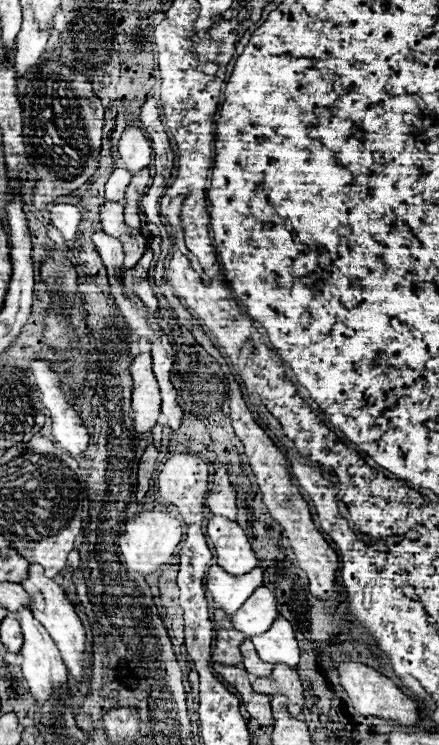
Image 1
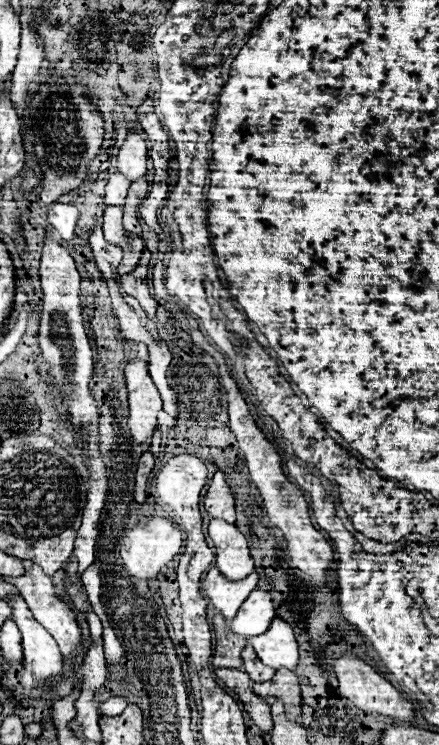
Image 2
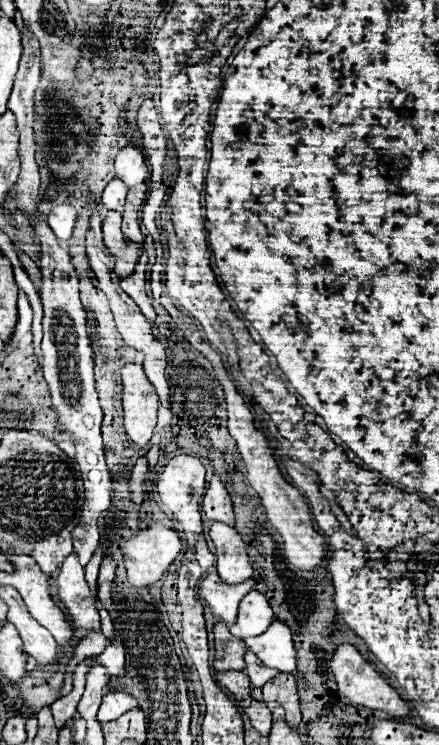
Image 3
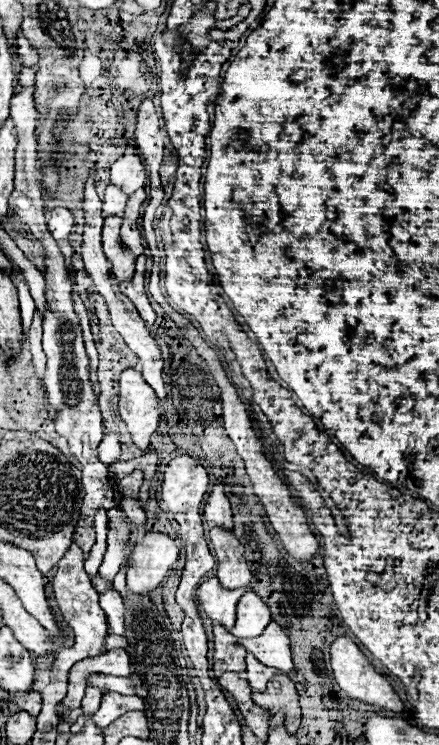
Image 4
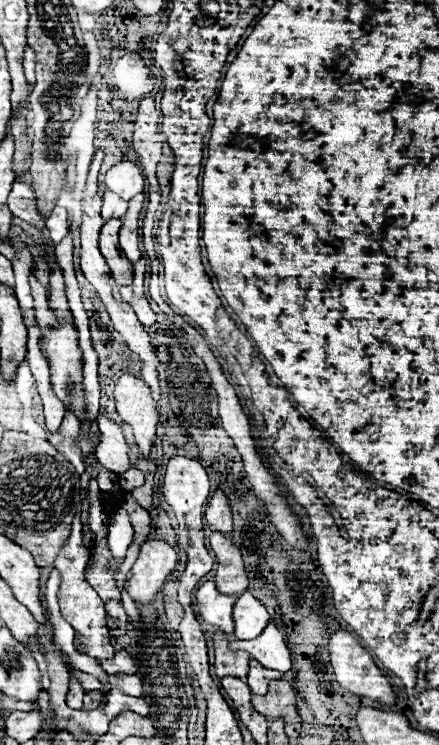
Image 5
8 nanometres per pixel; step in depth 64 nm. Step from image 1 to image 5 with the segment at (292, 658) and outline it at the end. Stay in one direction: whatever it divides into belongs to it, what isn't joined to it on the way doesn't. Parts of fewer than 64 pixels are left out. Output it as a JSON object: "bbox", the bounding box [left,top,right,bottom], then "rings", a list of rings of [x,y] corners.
{"bbox":[230,624,292,672],"rings":[[[268,624],[264,628],[264,632],[254,640],[230,642],[230,648],[232,650],[246,650],[252,658],[256,658],[264,668],[270,668],[270,670],[288,672],[292,668],[290,650],[286,646],[286,640],[274,624]]]}

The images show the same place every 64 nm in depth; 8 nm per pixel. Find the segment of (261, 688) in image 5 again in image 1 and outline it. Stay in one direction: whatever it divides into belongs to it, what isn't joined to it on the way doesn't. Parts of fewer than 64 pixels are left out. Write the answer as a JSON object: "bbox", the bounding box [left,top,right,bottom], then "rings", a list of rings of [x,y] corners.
{"bbox":[240,638,274,678],"rings":[[[246,638],[246,640],[240,644],[240,650],[242,650],[242,656],[244,656],[242,664],[244,664],[244,668],[248,670],[248,674],[252,674],[252,678],[268,676],[268,674],[272,672],[274,664],[268,664],[268,662],[264,664],[264,662],[258,658],[258,654],[256,654],[250,638]]]}

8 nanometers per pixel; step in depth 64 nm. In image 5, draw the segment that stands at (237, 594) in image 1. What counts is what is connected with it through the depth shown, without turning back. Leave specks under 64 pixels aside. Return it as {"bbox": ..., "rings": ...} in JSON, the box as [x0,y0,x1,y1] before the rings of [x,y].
{"bbox":[196,582,238,634],"rings":[[[204,582],[196,590],[196,602],[198,610],[202,614],[202,620],[212,626],[214,630],[222,630],[232,634],[234,630],[234,620],[232,620],[232,608],[236,604],[238,596],[236,594],[222,594],[216,590],[216,584]]]}

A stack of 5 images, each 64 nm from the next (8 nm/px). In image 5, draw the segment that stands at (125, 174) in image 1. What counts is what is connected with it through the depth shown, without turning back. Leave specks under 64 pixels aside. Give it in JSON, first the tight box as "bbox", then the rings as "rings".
{"bbox":[102,190,126,220],"rings":[[[106,190],[102,200],[104,200],[104,206],[102,206],[102,218],[104,220],[108,220],[108,218],[122,218],[124,216],[126,202],[118,194]]]}

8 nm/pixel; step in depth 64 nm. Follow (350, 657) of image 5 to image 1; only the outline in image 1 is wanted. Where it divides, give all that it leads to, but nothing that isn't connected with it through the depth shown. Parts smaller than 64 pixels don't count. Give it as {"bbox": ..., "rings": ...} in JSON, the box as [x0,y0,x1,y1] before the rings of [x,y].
{"bbox":[338,662,420,726],"rings":[[[344,662],[338,666],[340,684],[354,702],[354,708],[364,716],[376,716],[384,720],[396,720],[400,726],[416,726],[420,722],[420,708],[414,700],[410,700],[390,678],[382,676],[374,668],[360,662]]]}

